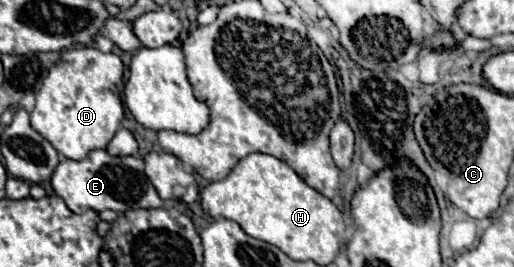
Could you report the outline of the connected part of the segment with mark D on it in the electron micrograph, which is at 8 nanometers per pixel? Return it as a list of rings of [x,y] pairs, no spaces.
[[[92,47],[64,51],[60,61],[48,70],[36,93],[36,105],[30,113],[32,127],[46,141],[50,141],[52,147],[66,159],[84,159],[90,151],[104,149],[108,141],[114,137],[114,133],[120,129],[120,123],[124,119],[124,107],[122,107],[122,99],[118,91],[122,75],[124,75],[124,65],[120,57],[116,57],[114,53],[102,53]]]

